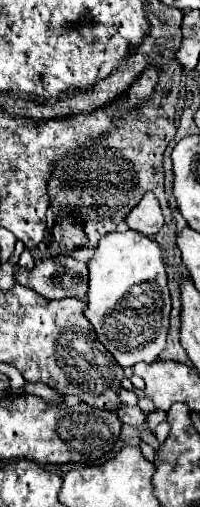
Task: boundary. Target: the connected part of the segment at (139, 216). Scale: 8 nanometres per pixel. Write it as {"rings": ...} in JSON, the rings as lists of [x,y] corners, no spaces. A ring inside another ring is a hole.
{"rings":[[[147,192],[143,196],[143,200],[137,204],[137,208],[133,208],[133,212],[129,212],[125,222],[135,232],[141,232],[145,236],[155,236],[163,226],[163,214],[161,214],[155,194]]]}

